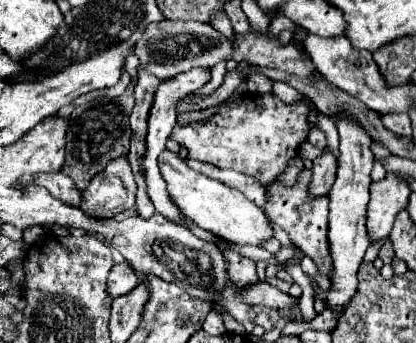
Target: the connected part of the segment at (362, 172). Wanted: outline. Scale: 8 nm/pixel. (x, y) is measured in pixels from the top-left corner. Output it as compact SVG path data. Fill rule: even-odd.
M340 118L336 124L340 132L340 158L338 158L338 176L328 194L330 214L328 214L328 240L330 240L330 258L334 260L334 274L330 274L330 290L326 292L326 308L332 312L342 312L350 298L356 292L358 280L356 270L362 264L364 252L370 246L366 236L366 204L370 188L370 170L374 164L374 154L370 152L370 136L364 128L348 118Z

